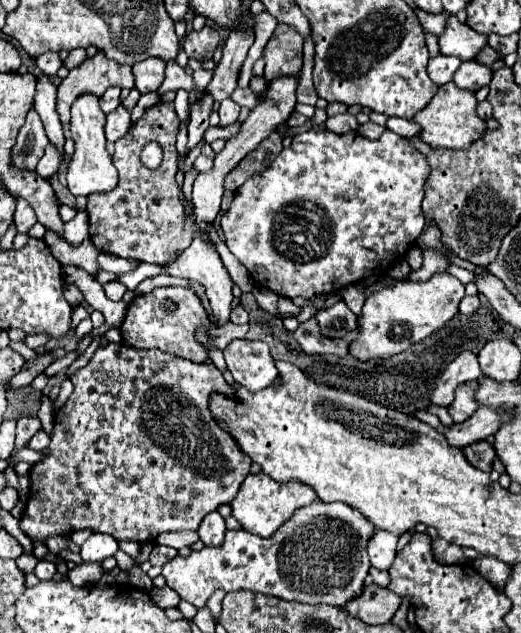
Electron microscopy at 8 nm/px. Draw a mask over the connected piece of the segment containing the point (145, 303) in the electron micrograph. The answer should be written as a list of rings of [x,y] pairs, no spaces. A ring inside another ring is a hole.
[[[162,286],[154,288],[148,294],[136,296],[126,310],[126,318],[120,326],[122,338],[126,344],[140,348],[140,350],[162,350],[192,362],[204,362],[206,348],[202,348],[194,340],[194,332],[198,326],[206,324],[210,318],[200,302],[200,298],[190,288],[176,288],[176,286]]]

